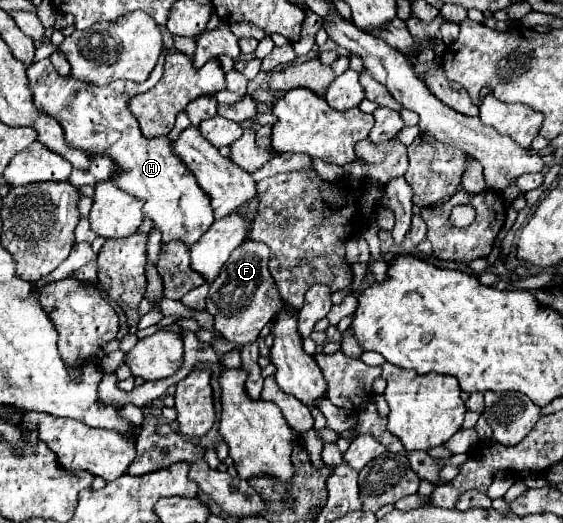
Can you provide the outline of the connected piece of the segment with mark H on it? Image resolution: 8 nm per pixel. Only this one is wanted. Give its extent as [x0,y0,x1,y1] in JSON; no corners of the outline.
[26,51,214,246]

